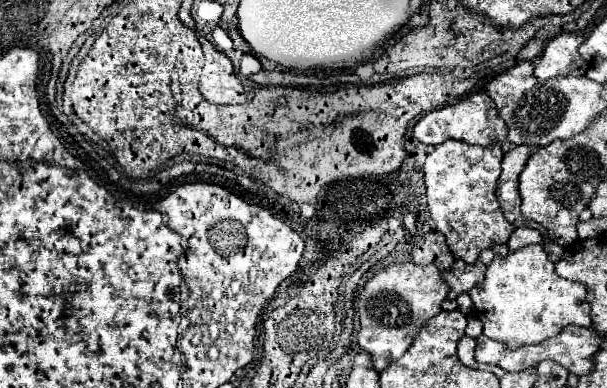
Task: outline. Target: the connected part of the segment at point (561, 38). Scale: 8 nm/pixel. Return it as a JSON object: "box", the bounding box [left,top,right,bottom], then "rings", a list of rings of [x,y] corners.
{"box":[535,34,587,80],"rings":[[[559,34],[555,36],[543,56],[541,62],[535,66],[535,76],[539,80],[555,78],[555,76],[583,76],[587,72],[585,60],[581,60],[579,44],[583,44],[583,36],[577,34]]]}

